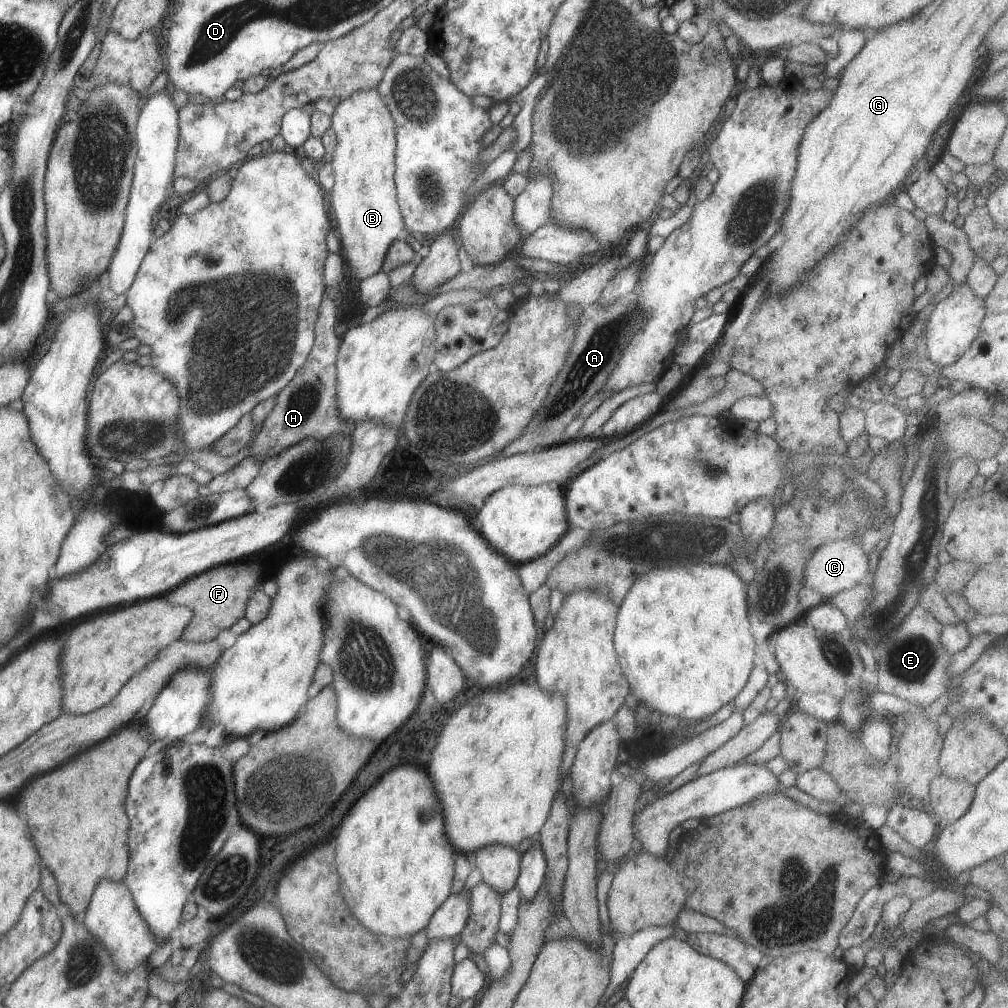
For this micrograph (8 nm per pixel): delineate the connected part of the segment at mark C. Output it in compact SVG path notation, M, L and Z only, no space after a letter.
M846 539L837 540L824 543L812 552L812 556L806 561L801 584L819 592L824 600L830 600L839 592L851 589L867 580L870 553L861 544Z

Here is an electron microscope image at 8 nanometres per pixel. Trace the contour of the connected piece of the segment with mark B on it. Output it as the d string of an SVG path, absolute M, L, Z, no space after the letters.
M377 87L358 91L342 99L331 116L331 127L337 134L336 148L333 150L331 165L335 178L334 186L329 190L330 211L336 218L336 228L340 232L340 254L344 256L348 268L348 286L357 284L376 274L390 248L398 238L405 237L405 226L398 204L395 185L395 152L397 136L395 122Z

